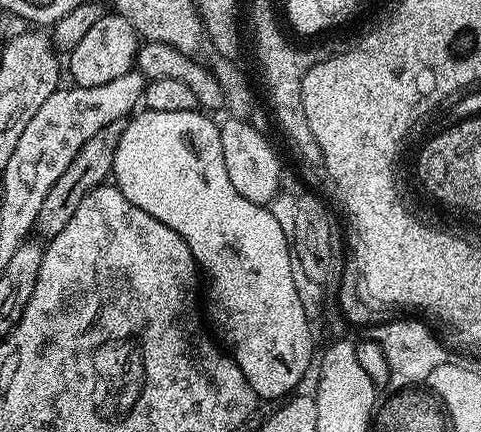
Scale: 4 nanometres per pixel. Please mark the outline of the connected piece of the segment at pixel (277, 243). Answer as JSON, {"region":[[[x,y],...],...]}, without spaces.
{"region":[[[182,110],[169,114],[139,111],[127,123],[124,134],[120,138],[120,146],[116,150],[116,158],[114,159],[112,180],[117,188],[122,191],[124,198],[128,198],[128,202],[132,202],[132,206],[140,206],[140,210],[144,210],[144,214],[152,214],[152,218],[164,222],[164,226],[176,230],[176,234],[180,234],[184,238],[184,242],[188,244],[188,250],[192,250],[194,260],[198,263],[201,275],[205,279],[206,276],[210,279],[210,316],[208,312],[208,320],[209,323],[210,320],[214,323],[215,329],[213,328],[213,331],[215,333],[218,331],[234,347],[232,349],[234,361],[244,374],[248,386],[252,386],[255,397],[262,399],[263,396],[266,400],[279,399],[278,401],[281,401],[297,389],[294,387],[305,378],[306,371],[310,368],[310,359],[314,356],[314,336],[310,333],[312,321],[304,314],[300,294],[296,294],[296,282],[292,282],[292,270],[295,267],[292,263],[292,244],[284,234],[284,230],[280,230],[280,222],[276,222],[276,218],[272,218],[267,205],[248,202],[248,198],[236,194],[236,186],[232,186],[232,181],[228,178],[228,170],[224,166],[224,150],[220,150],[219,125],[213,124],[206,116],[209,115],[202,110]]]}

